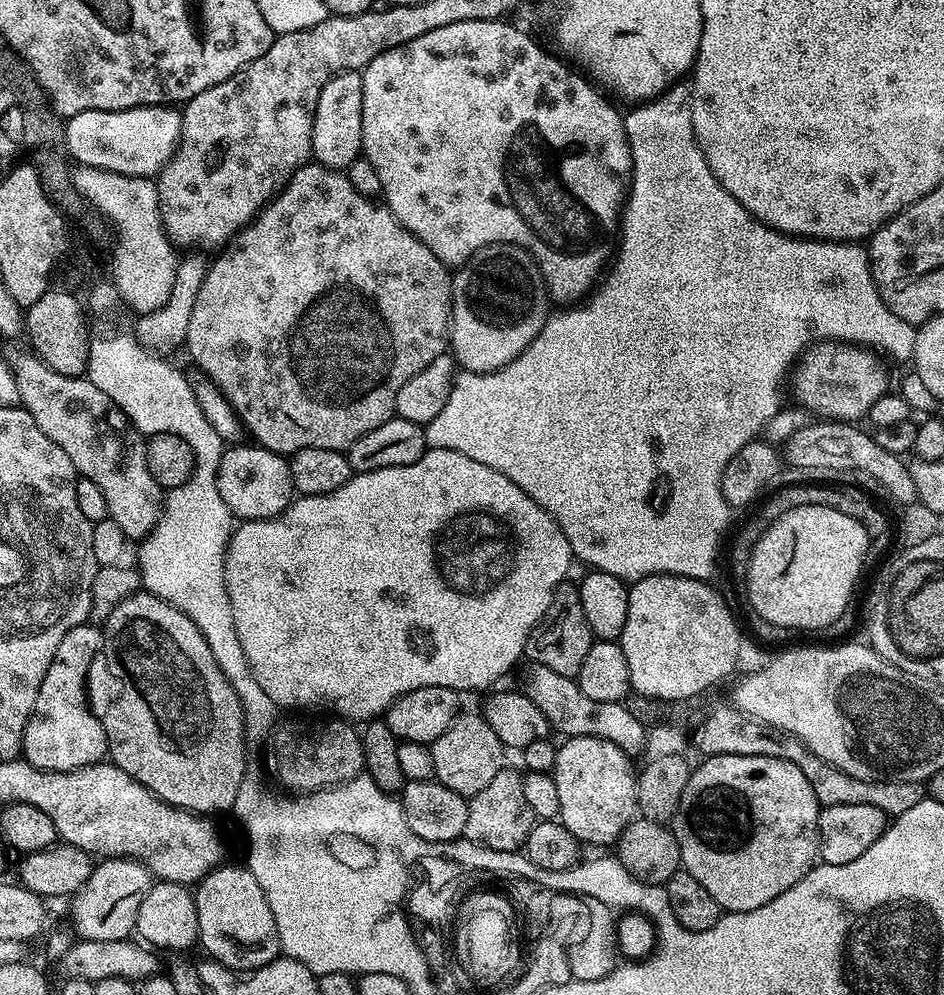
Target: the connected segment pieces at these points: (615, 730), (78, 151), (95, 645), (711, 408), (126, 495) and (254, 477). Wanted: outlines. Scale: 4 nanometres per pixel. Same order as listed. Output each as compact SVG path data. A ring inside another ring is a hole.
M533 664L523 665L524 673L520 676L519 691L524 693L538 710L542 710L544 717L548 719L549 729L564 732L565 737L570 736L597 736L603 740L609 740L619 746L630 758L644 748L644 734L646 728L642 722L638 722L627 710L624 702L598 702L595 698L589 698L582 694L579 683L571 676L563 676L550 670L550 666ZM525 667L525 668L524 668Z
M146 104L142 108L127 108L121 112L82 110L82 114L67 117L64 125L69 157L80 166L101 168L121 175L155 177L180 141L180 117L181 113L175 107L162 104Z
M89 622L74 626L54 650L54 662L42 678L34 710L24 727L23 759L47 772L69 772L99 764L108 756L108 739L104 721L92 713L88 705L88 671L101 655L104 634L97 625Z
M677 82L673 84L667 92L663 92L661 96L656 97L656 99L641 103L639 106L633 108L636 109L634 109L632 113L627 113L627 115L624 116L624 129L628 135L628 145L632 147L630 191L627 193L626 203L622 209L622 223L618 233L618 251L615 253L614 259L611 261L602 283L579 306L561 311L564 312L561 316L556 316L556 314L549 315L548 321L545 322L542 326L542 330L538 334L538 338L534 338L534 342L530 342L530 346L526 346L526 350L522 350L522 354L518 354L518 358L514 358L514 362L502 366L497 372L461 371L459 375L457 375L455 384L452 385L450 398L446 398L446 406L442 406L442 411L439 412L438 418L434 418L429 424L423 425L424 442L428 448L458 450L458 454L466 454L466 458L474 458L474 462L482 462L482 466L490 466L490 470L498 470L502 474L506 474L506 478L510 478L510 482L514 482L514 486L518 486L518 490L522 490L527 496L534 498L534 502L538 502L538 506L542 506L542 510L546 510L552 515L554 522L558 522L562 534L566 534L566 542L570 542L573 557L575 557L579 563L581 560L582 563L589 564L587 566L589 569L605 572L606 574L614 574L619 580L625 582L635 582L647 576L652 576L655 572L675 572L678 576L689 576L695 580L708 582L713 579L711 576L712 571L716 568L716 555L720 552L720 532L727 530L728 515L730 515L728 503L720 489L720 478L727 464L731 462L749 442L757 439L757 437L761 435L766 422L768 422L770 418L774 418L774 414L782 406L782 400L780 400L780 383L782 383L783 380L785 383L786 373L789 371L793 361L799 357L806 346L811 345L813 342L834 340L837 342L871 342L871 345L877 349L884 348L894 359L906 360L906 362L908 362L912 360L912 355L914 354L914 342L916 341L917 329L910 322L898 318L898 314L894 314L882 302L882 298L878 294L876 283L872 277L872 266L868 262L867 247L861 246L856 242L810 240L798 236L787 236L785 232L774 230L770 226L763 224L760 220L756 220L754 214L750 214L750 210L746 210L746 206L742 206L742 202L738 202L738 198L734 198L734 194L730 194L721 186L718 182L718 178L714 178L710 166L706 166L706 158L702 154L702 150L696 144L696 135L694 134L694 126L692 125L691 83Z
M12 348L6 354L19 407L27 410L30 418L38 422L38 430L42 430L42 434L46 434L50 442L58 442L58 446L66 450L70 462L83 479L98 485L98 490L102 490L106 498L110 519L118 522L118 526L122 526L122 530L129 538L147 536L160 520L162 490L158 482L154 482L150 466L146 466L145 437L137 433L128 415L111 398L102 394L102 390L92 380L84 376L58 374L58 370L50 370L50 366L46 366L46 362L42 362L35 352L24 348Z
M251 443L239 444L225 447L218 462L218 494L222 494L222 502L226 502L233 517L241 521L269 520L271 516L284 512L294 499L288 460L281 453L271 452L268 448L253 446Z

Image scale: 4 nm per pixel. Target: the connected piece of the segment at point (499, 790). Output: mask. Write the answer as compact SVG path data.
M505 766L484 789L470 797L463 839L473 840L475 844L484 844L494 850L515 852L523 849L526 838L538 819L526 802L522 791L523 781L524 777L519 771L516 773L512 766Z

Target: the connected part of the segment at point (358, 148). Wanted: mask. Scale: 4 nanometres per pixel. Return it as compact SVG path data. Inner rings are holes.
M343 72L332 76L316 103L312 119L312 156L315 163L346 170L362 156L362 75Z

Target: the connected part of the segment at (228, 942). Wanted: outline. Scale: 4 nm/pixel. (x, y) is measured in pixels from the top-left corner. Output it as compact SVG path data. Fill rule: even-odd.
M247 866L214 869L195 885L194 895L200 931L198 944L208 951L205 953L211 959L234 970L254 970L281 955L274 914L270 914L270 902L266 902L266 894L262 894L258 878L254 878Z

